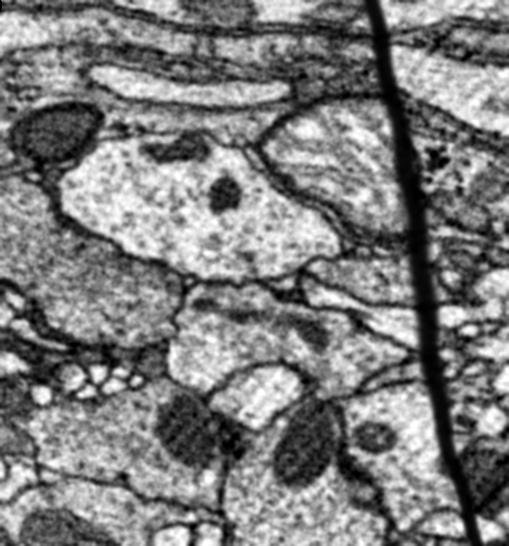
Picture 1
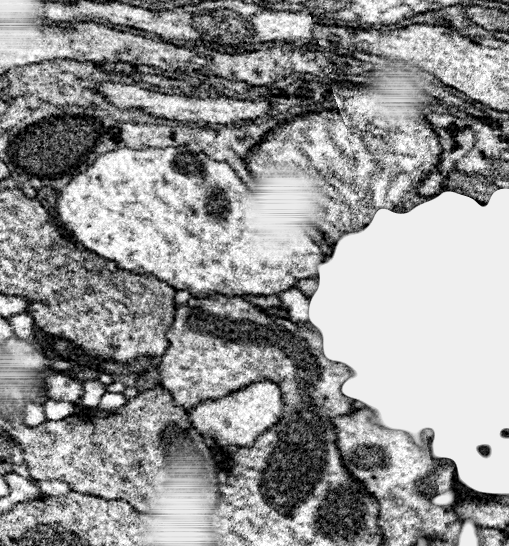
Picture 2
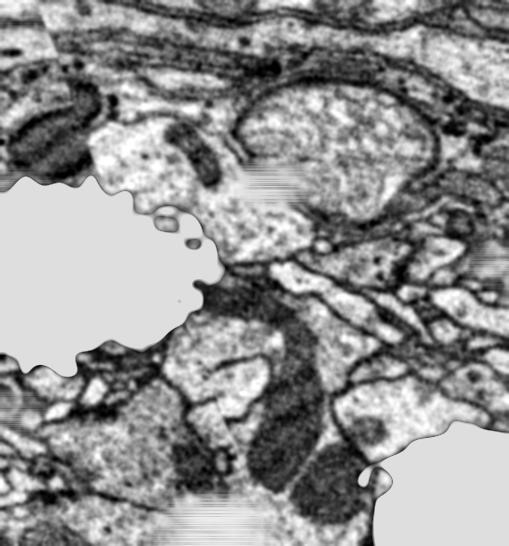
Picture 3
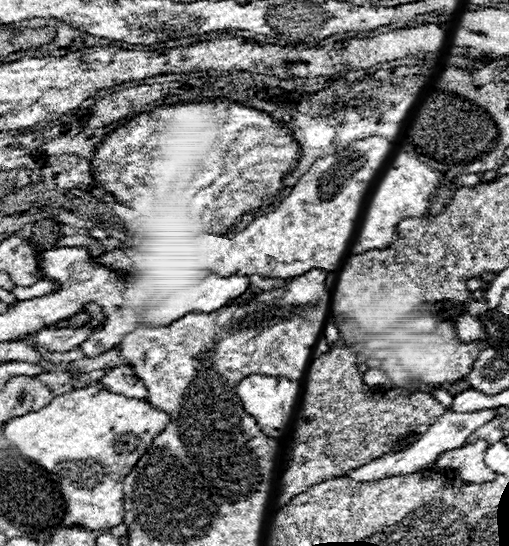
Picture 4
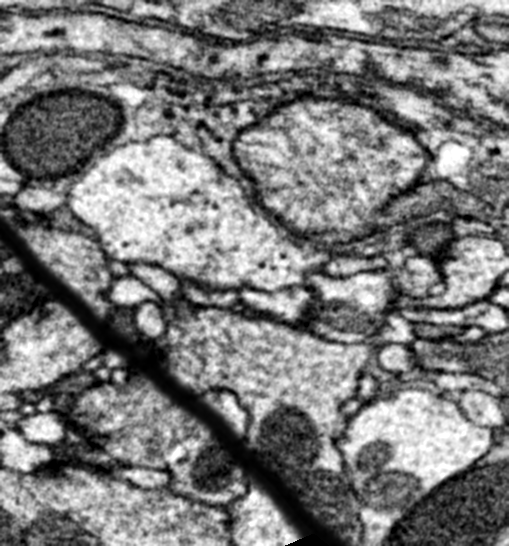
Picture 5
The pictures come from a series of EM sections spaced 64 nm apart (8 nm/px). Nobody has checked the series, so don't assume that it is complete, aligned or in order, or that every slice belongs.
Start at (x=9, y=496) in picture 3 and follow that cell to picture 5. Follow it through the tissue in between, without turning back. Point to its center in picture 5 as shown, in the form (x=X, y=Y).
(x=16, y=453)

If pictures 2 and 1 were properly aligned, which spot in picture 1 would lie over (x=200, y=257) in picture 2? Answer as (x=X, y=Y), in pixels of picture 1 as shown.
(x=209, y=240)

